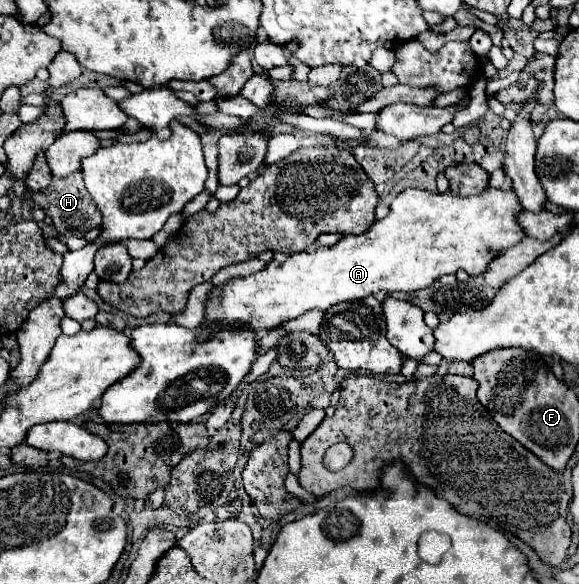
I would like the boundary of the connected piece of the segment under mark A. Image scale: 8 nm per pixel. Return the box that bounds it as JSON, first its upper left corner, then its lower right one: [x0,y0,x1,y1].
[199,189,525,339]

